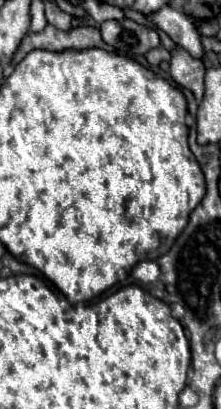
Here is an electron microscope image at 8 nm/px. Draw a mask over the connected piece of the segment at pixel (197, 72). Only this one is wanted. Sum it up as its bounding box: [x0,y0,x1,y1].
[171,48,205,102]

